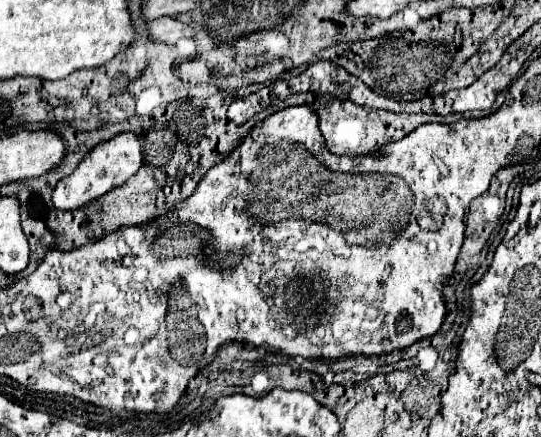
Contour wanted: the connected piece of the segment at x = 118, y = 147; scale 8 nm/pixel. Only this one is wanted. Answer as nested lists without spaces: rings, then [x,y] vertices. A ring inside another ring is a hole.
[[[131,132],[117,134],[111,140],[99,142],[89,154],[85,154],[85,158],[77,164],[77,168],[71,176],[57,182],[55,192],[53,192],[53,204],[59,210],[79,208],[79,206],[91,202],[91,198],[99,198],[105,192],[109,192],[117,186],[123,186],[143,166],[141,162],[143,162],[141,144],[139,144],[137,136]]]

